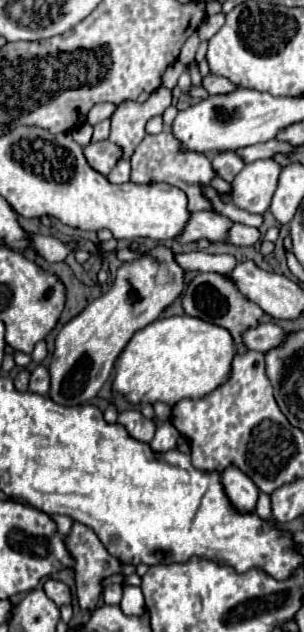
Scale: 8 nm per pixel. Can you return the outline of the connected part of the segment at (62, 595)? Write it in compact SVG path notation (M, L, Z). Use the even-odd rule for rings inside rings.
M48 580L44 584L44 592L48 594L48 598L52 598L56 602L56 606L72 604L72 590L60 580Z

